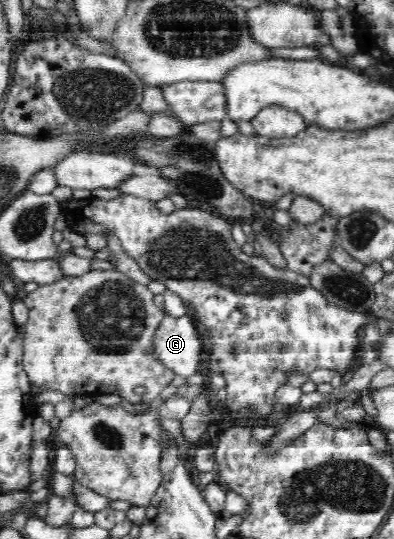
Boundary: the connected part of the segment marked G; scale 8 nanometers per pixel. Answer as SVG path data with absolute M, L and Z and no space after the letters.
M166 314L152 334L152 357L160 362L169 373L181 377L190 377L199 372L200 354L203 346L200 346L200 338L196 337L196 327L188 316L174 317Z

